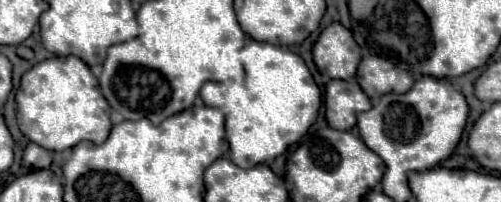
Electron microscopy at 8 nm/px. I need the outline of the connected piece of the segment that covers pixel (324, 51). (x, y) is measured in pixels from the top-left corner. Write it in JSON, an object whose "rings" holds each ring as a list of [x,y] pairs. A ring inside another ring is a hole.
{"rings":[[[333,22],[319,34],[319,40],[313,46],[313,60],[319,72],[325,72],[329,78],[351,80],[361,60],[361,52],[353,34],[343,24]]]}

